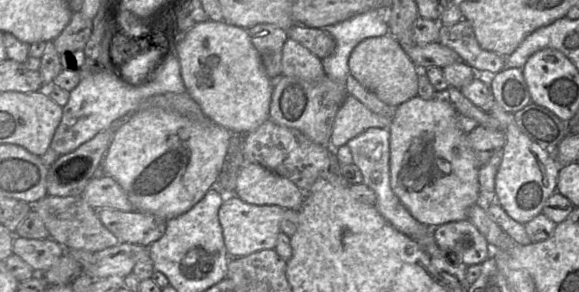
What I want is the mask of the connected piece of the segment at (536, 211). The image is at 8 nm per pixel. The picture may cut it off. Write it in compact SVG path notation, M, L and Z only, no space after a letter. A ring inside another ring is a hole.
M495 104L489 113L500 124L506 143L495 177L495 198L503 210L518 223L525 224L541 214L547 199L557 191L559 166L553 152L542 148L520 131L512 113Z

